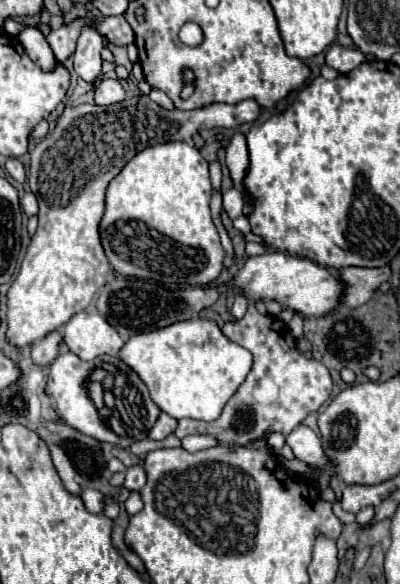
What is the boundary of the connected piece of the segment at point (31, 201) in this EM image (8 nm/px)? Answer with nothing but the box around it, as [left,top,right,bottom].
[21,192,37,218]

